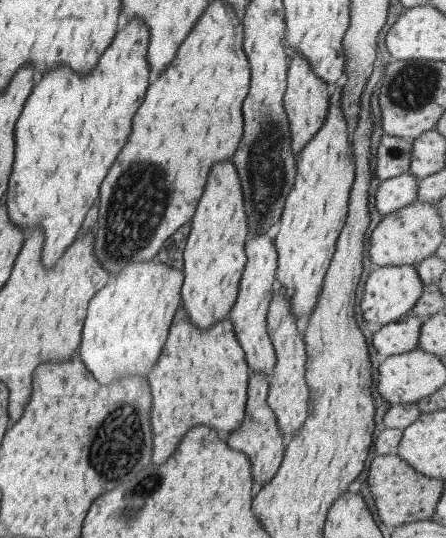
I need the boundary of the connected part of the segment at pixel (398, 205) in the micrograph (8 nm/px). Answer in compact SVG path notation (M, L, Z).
M411 173L381 180L375 193L375 209L382 217L413 204L419 191L418 178Z

